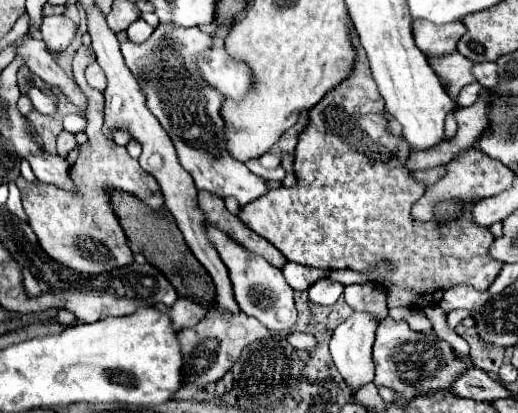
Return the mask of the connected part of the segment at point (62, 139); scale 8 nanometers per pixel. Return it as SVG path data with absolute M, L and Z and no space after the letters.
M61 132L61 134L57 136L57 154L59 154L59 156L67 158L67 154L69 154L75 146L77 146L77 142L75 142L75 136L73 136L73 134Z

